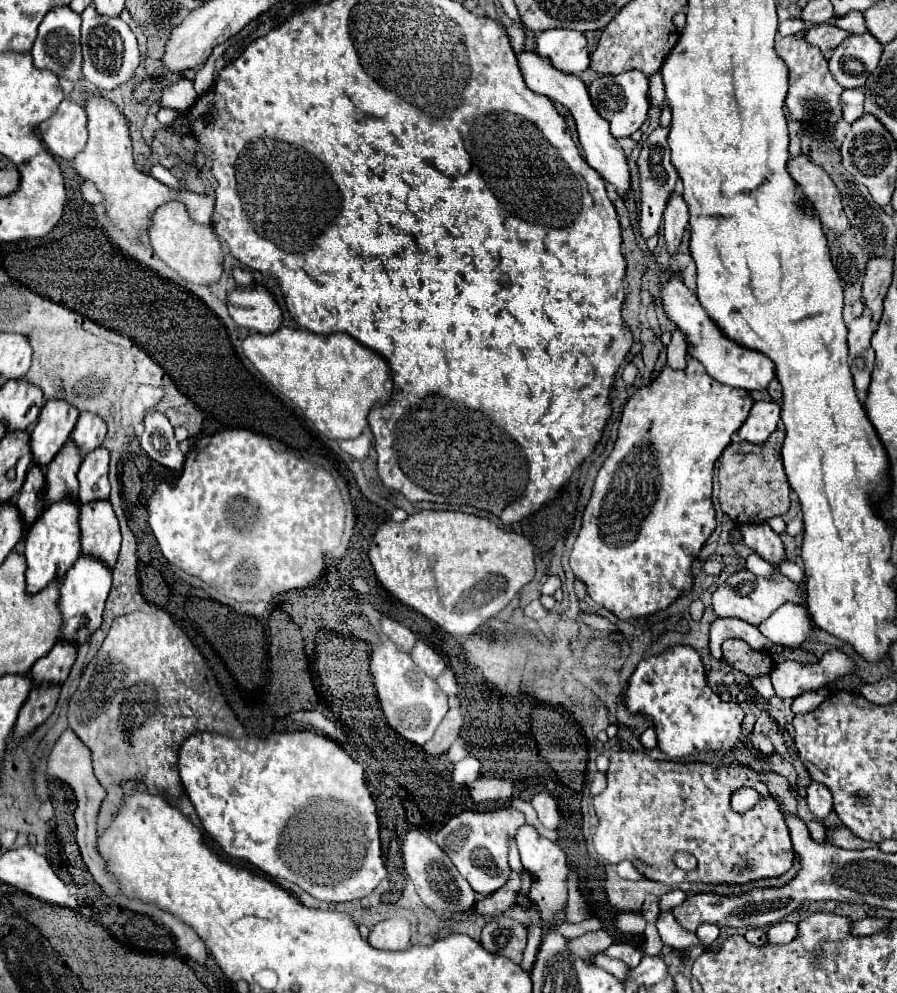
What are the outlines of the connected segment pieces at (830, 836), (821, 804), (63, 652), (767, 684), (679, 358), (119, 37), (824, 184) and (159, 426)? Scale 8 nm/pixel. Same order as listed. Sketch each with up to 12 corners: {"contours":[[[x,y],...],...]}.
{"contours":[[[845,826],[827,830],[827,840],[845,850],[877,846],[857,840]],[[811,782],[807,804],[819,820],[833,810],[829,788]],[[57,644],[31,668],[35,684],[65,682],[79,648]],[[769,676],[751,678],[757,694],[771,700],[775,696]],[[675,330],[667,366],[685,370],[685,336]],[[81,12],[83,78],[99,90],[129,82],[135,34],[121,18]],[[805,152],[789,158],[793,180],[813,202],[823,228],[849,228],[841,192]],[[149,412],[137,440],[157,464],[183,470],[185,454],[163,414]]]}

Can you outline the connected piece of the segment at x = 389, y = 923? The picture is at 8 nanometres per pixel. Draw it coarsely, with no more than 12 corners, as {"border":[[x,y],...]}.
{"border":[[393,916],[371,928],[369,944],[407,950],[411,924]]}

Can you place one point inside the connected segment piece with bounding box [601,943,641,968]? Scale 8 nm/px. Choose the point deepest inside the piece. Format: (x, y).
(626, 952)

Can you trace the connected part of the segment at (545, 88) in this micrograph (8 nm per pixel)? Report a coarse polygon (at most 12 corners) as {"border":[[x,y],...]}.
{"border":[[517,54],[533,92],[577,122],[587,164],[627,200],[631,170],[581,78]]}

